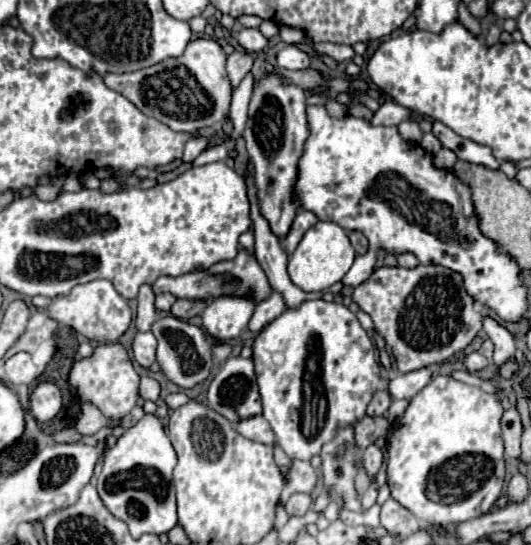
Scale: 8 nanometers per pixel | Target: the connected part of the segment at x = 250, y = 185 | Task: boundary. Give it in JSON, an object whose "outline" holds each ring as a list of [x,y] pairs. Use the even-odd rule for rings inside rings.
{"outline":[[[251,162],[247,166],[245,182],[247,182],[249,204],[251,204],[251,220],[253,220],[253,236],[255,236],[255,256],[259,260],[263,272],[267,274],[267,280],[269,280],[271,288],[277,290],[279,294],[283,294],[285,304],[289,308],[299,306],[303,300],[321,296],[321,294],[307,294],[307,292],[303,292],[301,288],[297,288],[289,280],[289,274],[287,274],[287,254],[285,254],[279,238],[271,232],[269,222],[259,212],[259,198],[257,198],[257,188],[255,188],[255,182],[253,182],[253,164]]]}

